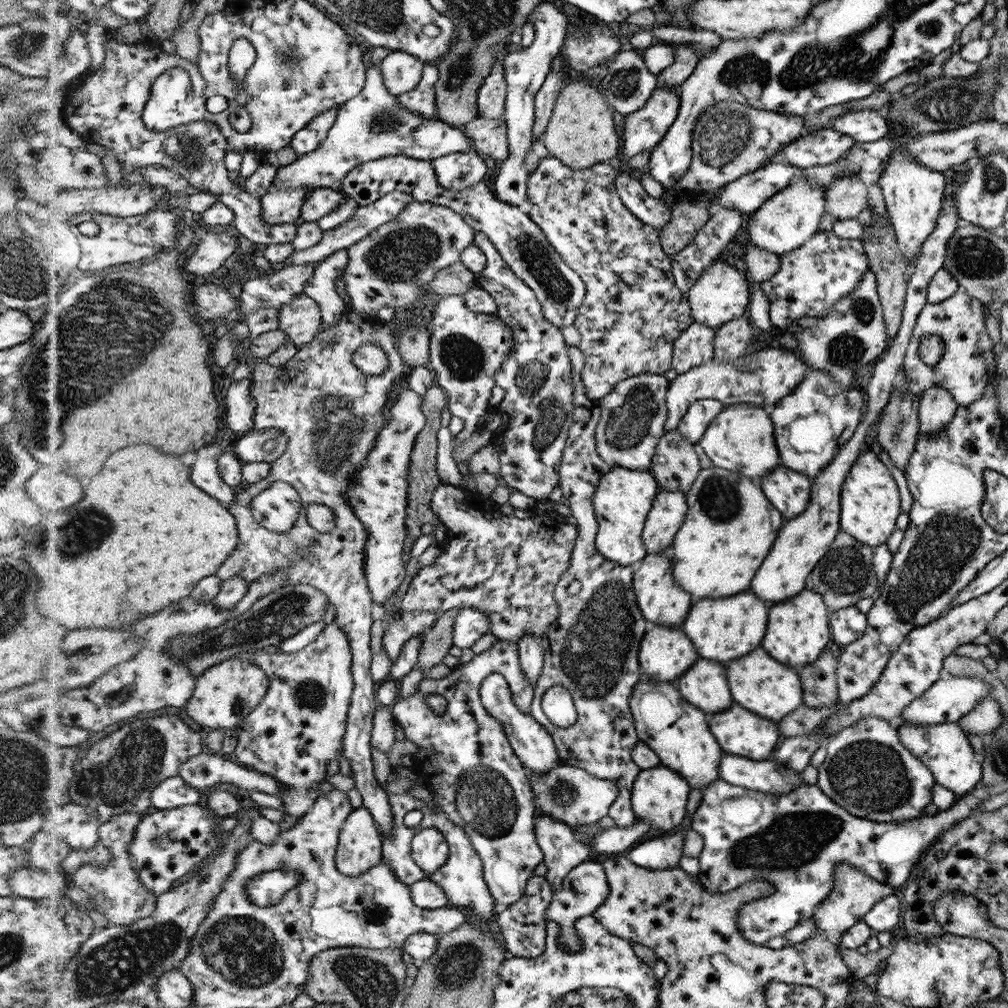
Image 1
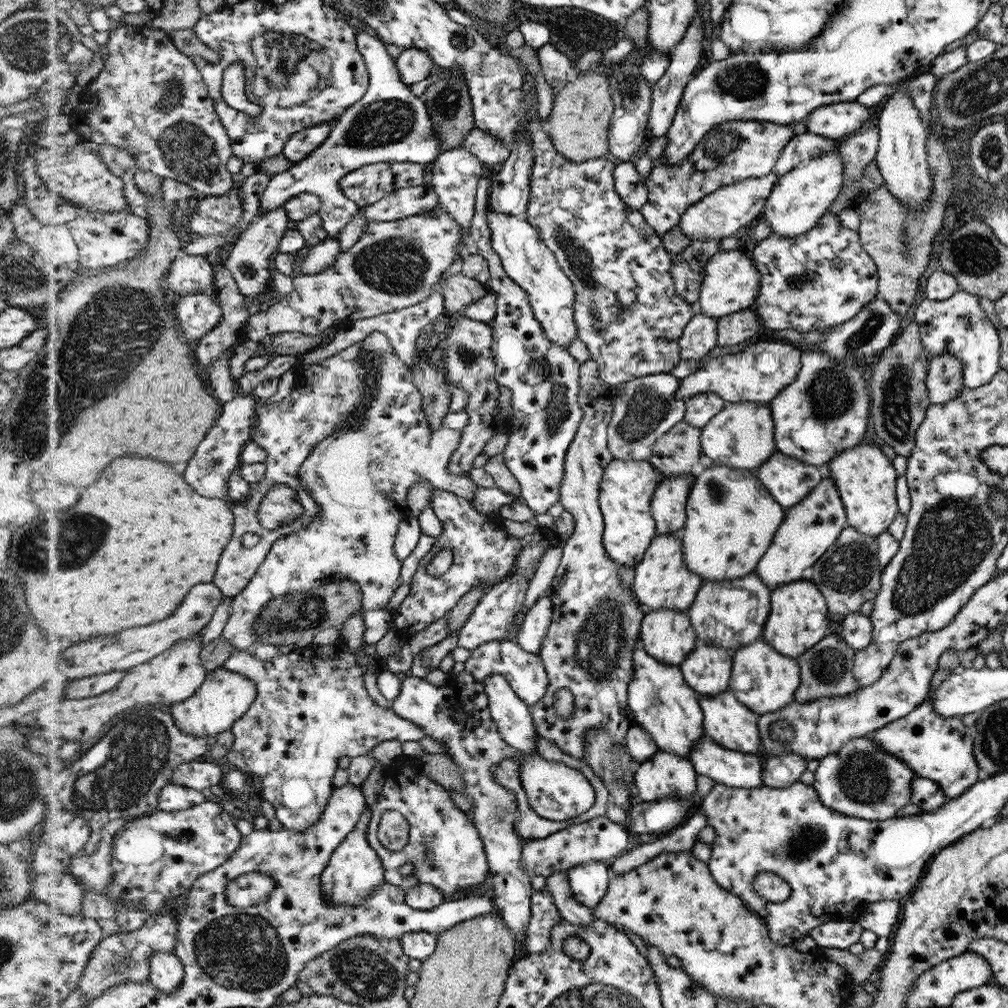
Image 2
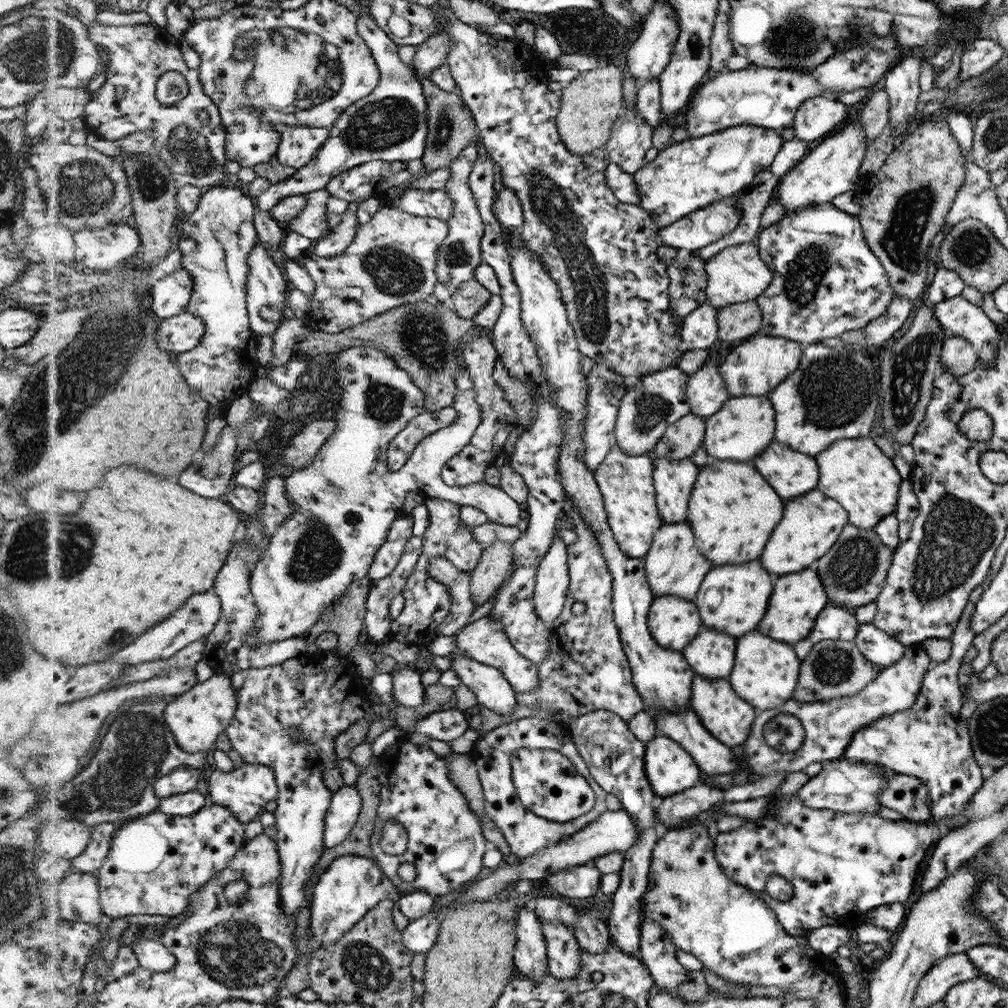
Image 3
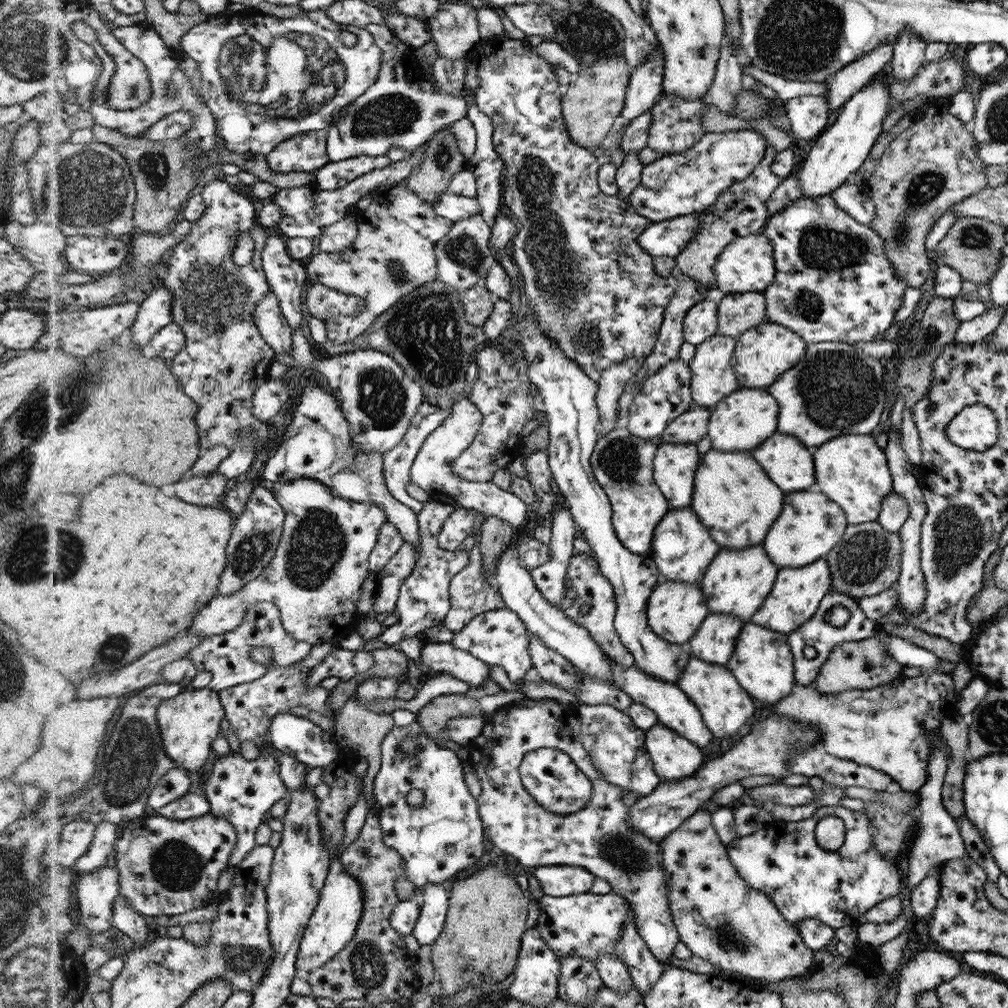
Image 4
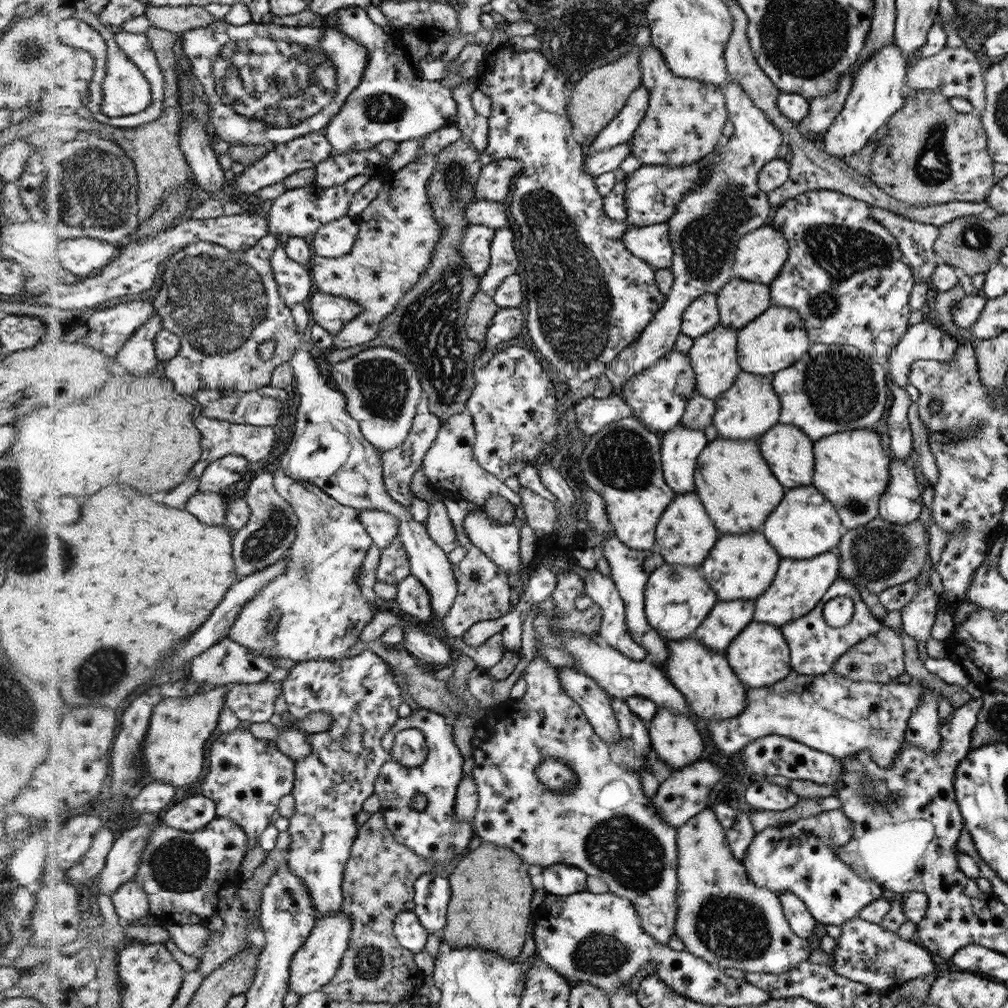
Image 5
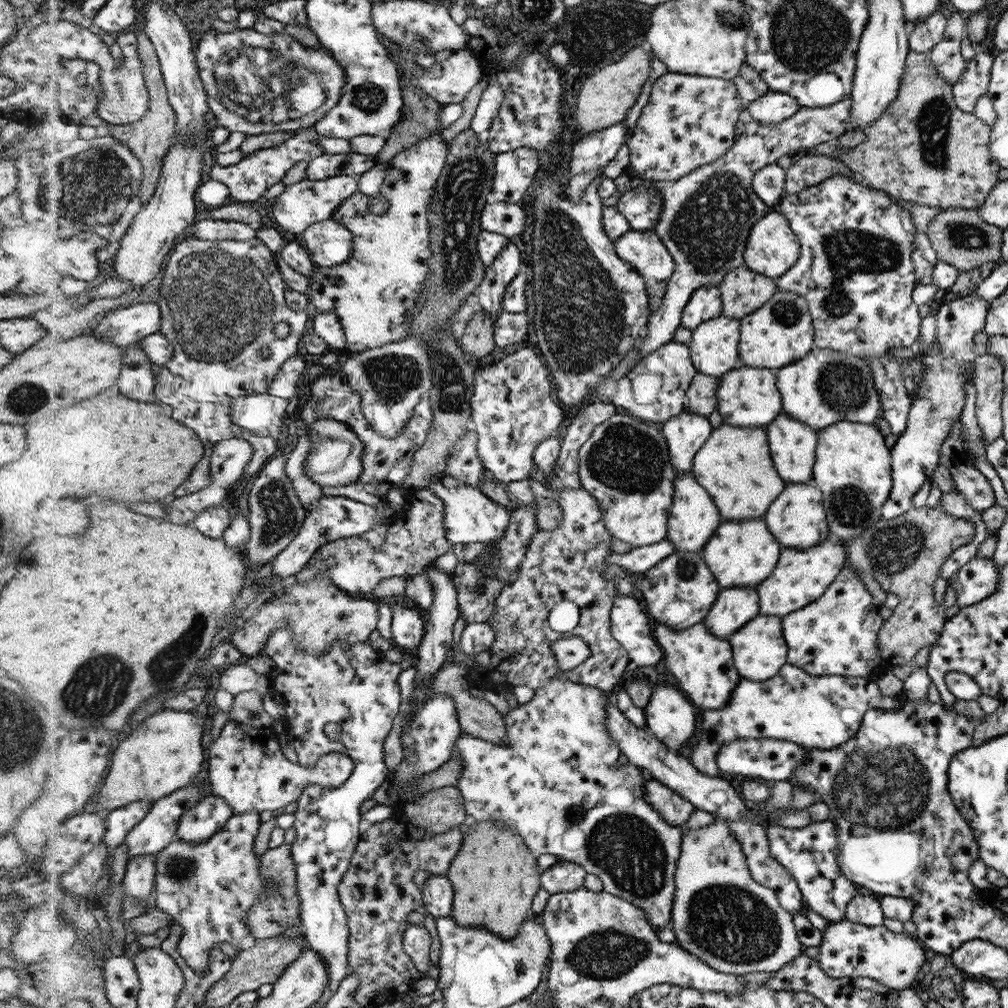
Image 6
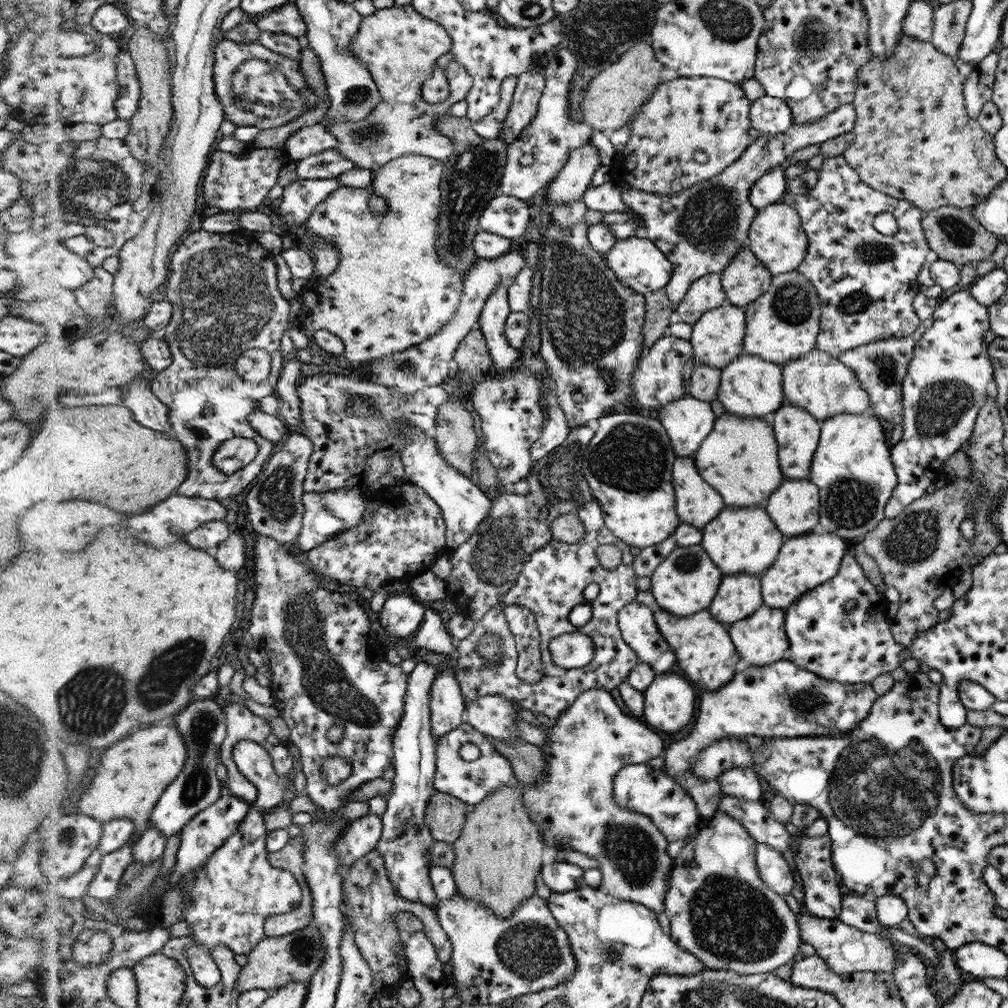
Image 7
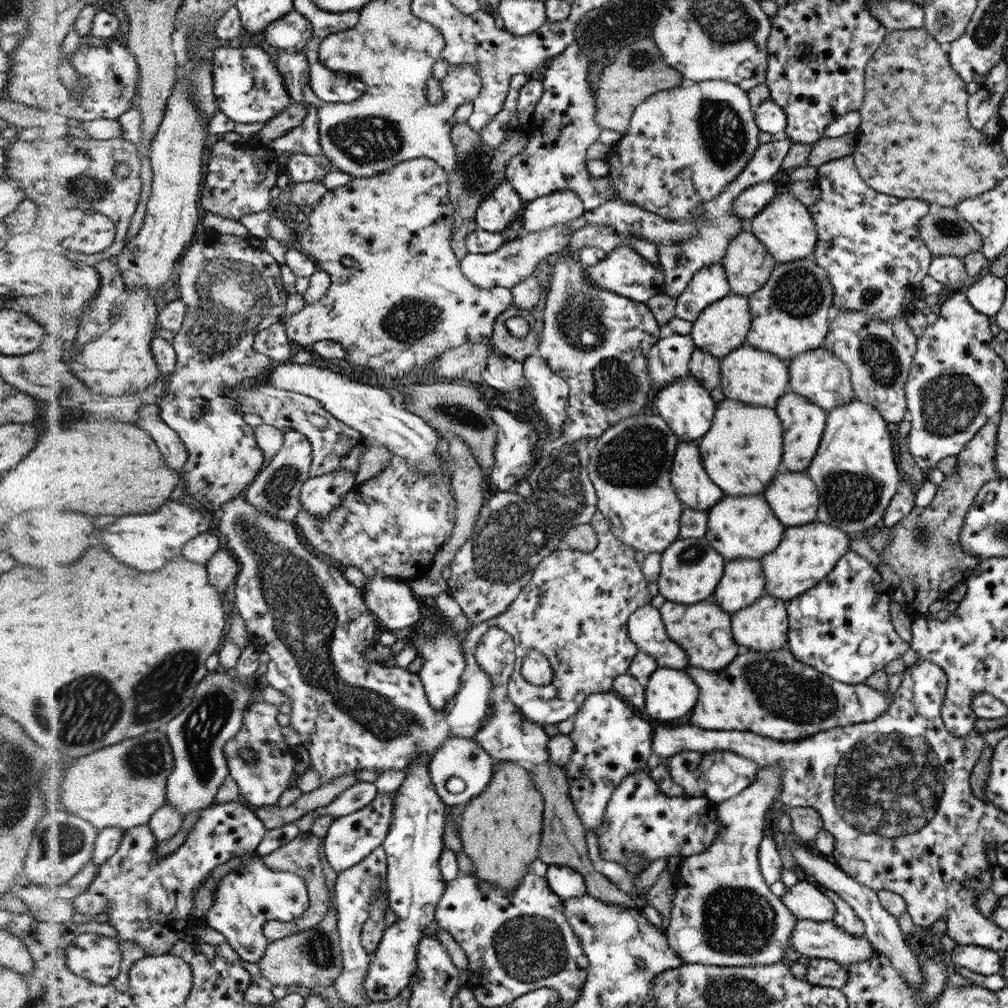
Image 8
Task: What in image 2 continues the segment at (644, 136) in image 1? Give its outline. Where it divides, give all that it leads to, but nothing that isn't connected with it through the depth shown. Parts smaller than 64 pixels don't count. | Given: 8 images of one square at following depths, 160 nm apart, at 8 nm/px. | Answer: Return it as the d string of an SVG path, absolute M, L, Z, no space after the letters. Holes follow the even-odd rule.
M702 2L697 4L695 17L691 20L691 24L688 25L683 41L671 52L670 64L666 72L651 90L651 111L647 126L648 142L660 138L660 136L665 136L668 129L671 128L670 124L673 123L672 120L675 120L687 84L692 80L694 72L698 70L700 58L702 58L702 40L704 40L704 18L702 18L702 8L700 6L702 6Z

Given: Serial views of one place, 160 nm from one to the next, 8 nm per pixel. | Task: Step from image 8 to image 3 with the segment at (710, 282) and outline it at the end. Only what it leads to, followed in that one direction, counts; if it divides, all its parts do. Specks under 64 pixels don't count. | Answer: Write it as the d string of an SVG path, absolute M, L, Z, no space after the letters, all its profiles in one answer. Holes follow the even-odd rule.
M708 302L687 314L680 324L681 351L711 349L719 342L718 308Z

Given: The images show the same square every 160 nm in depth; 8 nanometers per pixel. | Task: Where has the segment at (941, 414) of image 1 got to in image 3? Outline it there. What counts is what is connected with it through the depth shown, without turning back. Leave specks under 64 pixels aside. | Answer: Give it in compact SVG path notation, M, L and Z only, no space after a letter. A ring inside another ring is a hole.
M950 335L944 341L941 352L941 368L955 375L963 375L974 370L979 354L971 342L964 337Z

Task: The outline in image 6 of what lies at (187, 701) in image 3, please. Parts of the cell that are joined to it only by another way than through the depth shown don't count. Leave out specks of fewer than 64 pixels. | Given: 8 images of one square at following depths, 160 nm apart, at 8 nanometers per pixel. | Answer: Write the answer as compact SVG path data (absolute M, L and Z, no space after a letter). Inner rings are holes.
M245 662L225 669L221 674L220 682L220 686L234 692L234 694L237 694L240 689L248 688L258 691L264 697L274 690L269 675L258 674ZM165 708L162 712L148 717L142 724L138 724L113 754L111 769L99 793L99 812L109 813L139 800L158 802L192 784L196 776L204 770L204 734L206 714L200 709L198 715L194 715L190 711Z

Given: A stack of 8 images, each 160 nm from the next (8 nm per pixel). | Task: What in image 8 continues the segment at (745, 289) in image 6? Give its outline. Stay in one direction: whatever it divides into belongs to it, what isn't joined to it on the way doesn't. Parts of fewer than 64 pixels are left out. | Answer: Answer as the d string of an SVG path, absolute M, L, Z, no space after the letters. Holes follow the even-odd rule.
M748 227L730 242L721 262L727 271L731 292L745 297L762 289L777 265L764 242Z

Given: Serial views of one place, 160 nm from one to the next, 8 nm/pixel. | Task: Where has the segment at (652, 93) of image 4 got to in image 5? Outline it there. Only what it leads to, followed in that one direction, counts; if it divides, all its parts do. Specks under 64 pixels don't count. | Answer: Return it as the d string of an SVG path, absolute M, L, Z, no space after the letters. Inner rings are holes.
M639 86L628 97L627 105L620 110L618 116L600 132L598 137L588 142L587 149L592 153L602 152L631 140L639 128L640 121L645 117L649 104L650 94L647 87Z

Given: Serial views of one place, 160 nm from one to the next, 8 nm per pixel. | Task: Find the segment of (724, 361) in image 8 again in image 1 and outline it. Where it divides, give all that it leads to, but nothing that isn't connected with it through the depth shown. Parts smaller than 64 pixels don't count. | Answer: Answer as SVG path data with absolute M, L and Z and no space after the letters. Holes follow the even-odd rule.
M752 403L727 406L703 434L699 445L714 463L714 467L738 472L754 482L782 462L775 442L775 424L772 423L770 410Z

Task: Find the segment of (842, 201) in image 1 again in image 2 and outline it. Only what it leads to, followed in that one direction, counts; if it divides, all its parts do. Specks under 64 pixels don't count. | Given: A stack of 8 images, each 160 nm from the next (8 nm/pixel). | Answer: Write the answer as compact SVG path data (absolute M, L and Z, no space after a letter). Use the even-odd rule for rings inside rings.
M866 124L864 130L860 129L845 138L839 146L845 166L844 178L860 179L866 166L875 160L878 147L879 128L874 124Z

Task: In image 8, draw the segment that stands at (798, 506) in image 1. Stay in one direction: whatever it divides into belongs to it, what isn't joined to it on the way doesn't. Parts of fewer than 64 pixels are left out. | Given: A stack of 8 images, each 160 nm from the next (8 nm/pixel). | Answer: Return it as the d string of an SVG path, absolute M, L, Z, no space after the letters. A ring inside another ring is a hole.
M794 392L784 394L774 410L784 430L782 470L804 472L815 459L816 450L819 450L820 441L827 427L828 412L822 410L820 405L816 405L812 400Z

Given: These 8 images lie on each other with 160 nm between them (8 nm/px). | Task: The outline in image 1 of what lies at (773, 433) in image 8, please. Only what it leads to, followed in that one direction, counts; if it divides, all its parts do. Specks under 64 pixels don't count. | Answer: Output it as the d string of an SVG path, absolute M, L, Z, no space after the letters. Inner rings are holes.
M718 467L701 469L686 495L687 518L669 551L676 582L689 593L696 595L697 600L722 598L748 590L756 570L770 552L785 522L783 514L766 500L764 492L754 484L754 480Z

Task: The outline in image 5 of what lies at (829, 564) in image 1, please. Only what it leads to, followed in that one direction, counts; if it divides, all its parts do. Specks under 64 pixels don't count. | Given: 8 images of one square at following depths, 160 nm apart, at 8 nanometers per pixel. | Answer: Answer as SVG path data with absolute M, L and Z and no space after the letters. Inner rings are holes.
M877 518L868 525L843 531L843 538L836 547L844 579L860 589L867 588L879 595L892 586L912 581L924 572L924 560L929 554L929 533L924 530L920 520L902 525Z

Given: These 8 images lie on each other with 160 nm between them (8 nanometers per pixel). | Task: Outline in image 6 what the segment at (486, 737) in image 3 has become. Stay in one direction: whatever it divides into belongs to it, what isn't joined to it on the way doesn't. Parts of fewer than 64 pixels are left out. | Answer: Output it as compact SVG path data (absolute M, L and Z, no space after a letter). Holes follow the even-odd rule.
M559 674L553 676L545 686L535 692L528 703L518 704L516 708L511 709L507 716L504 716L509 736L507 746L474 738L464 732L461 733L455 742L455 750L460 754L462 760L460 778L458 778L455 786L462 794L465 811L471 821L502 821L503 825L510 825L515 834L520 834L520 837L527 842L528 848L536 851L536 854L555 854L559 861L578 864L584 867L587 874L596 874L602 882L603 891L618 895L619 898L624 898L627 902L634 903L635 906L642 908L644 914L647 914L649 922L652 922L652 926L655 926L655 929L659 931L664 926L671 924L671 911L675 899L675 871L678 869L679 857L682 856L684 830L680 826L670 826L666 819L662 817L662 814L643 797L643 786L646 780L642 777L642 769L630 763L624 767L617 765L621 748L617 746L617 742L608 732L606 710L604 710L606 706L604 704L606 704L606 694L602 690L593 686L574 684L569 680L565 680L565 678L561 678Z

